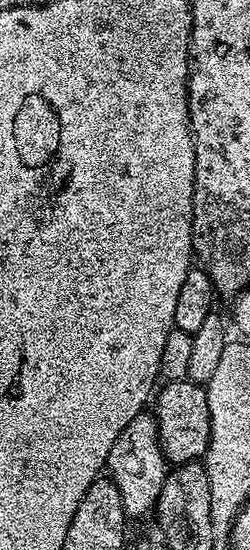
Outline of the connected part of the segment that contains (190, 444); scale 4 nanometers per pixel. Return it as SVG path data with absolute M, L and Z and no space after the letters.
M186 380L163 382L153 398L153 413L159 435L159 446L163 449L163 457L168 463L184 466L186 462L198 462L206 455L207 445L211 439L211 425L209 400L204 387Z

